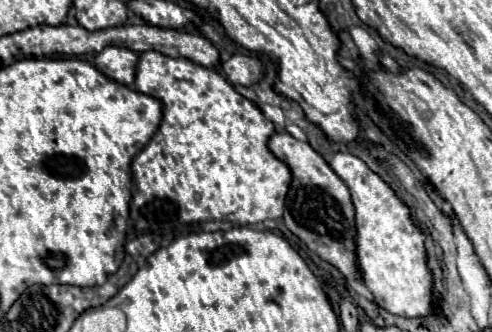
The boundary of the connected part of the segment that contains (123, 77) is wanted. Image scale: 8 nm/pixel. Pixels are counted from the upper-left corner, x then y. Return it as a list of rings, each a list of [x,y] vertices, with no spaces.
[[[106,47],[96,55],[94,65],[108,77],[130,89],[134,89],[134,73],[136,73],[138,55],[124,47]]]

